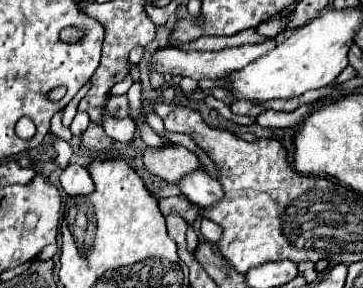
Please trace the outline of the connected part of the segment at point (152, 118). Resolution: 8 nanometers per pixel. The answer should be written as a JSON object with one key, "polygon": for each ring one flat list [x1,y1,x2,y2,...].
{"polygon":[[149,113,147,115,147,123,162,138,165,145,172,145,172,143,163,135,165,128,162,118,155,113]]}

